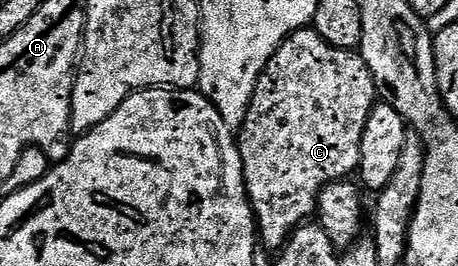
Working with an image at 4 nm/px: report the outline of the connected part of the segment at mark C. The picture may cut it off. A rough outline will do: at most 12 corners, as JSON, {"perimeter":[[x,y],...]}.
{"perimeter":[[312,27],[257,80],[239,129],[264,247],[358,171],[377,88]]}

